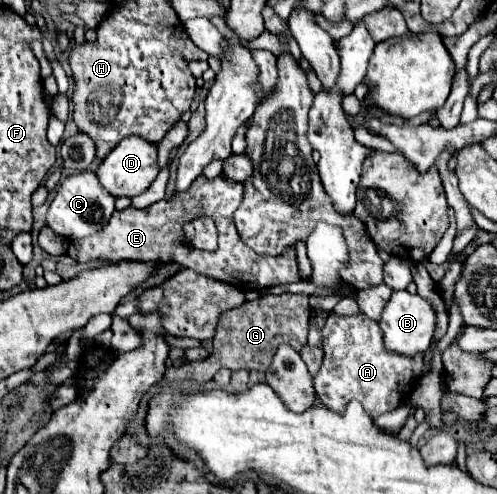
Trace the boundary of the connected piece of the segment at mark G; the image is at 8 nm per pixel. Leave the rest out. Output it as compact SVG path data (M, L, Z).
M262 295L260 299L246 301L242 307L226 311L218 323L216 335L214 335L214 351L204 361L192 361L186 367L170 369L164 377L170 381L188 379L204 385L214 377L214 373L222 367L228 367L230 371L240 369L256 369L256 371L268 371L272 363L272 353L280 343L286 343L300 351L306 345L308 337L308 295Z

